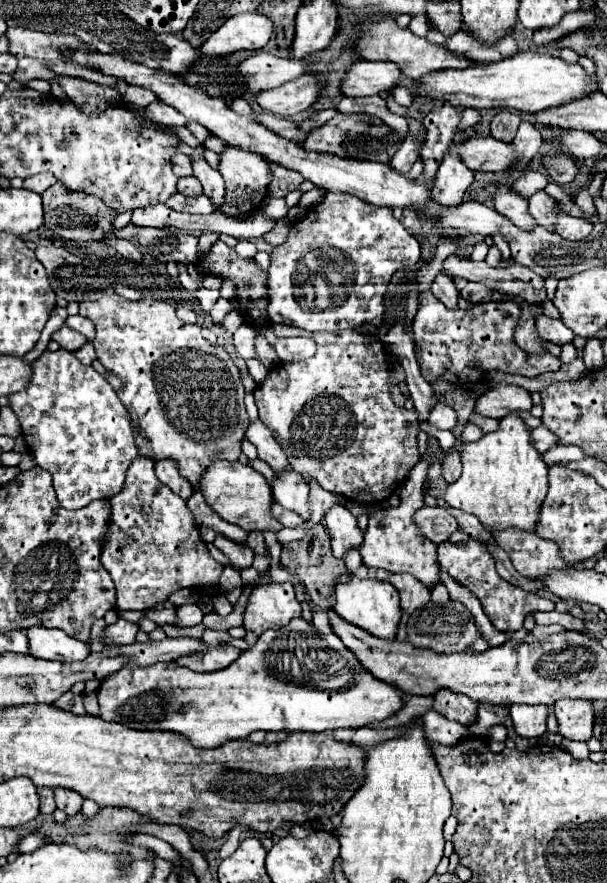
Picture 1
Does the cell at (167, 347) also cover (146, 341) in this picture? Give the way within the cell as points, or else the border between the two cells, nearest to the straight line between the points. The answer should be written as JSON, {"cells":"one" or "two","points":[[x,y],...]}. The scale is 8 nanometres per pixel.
{"cells":"one","points":[[156,344]]}

